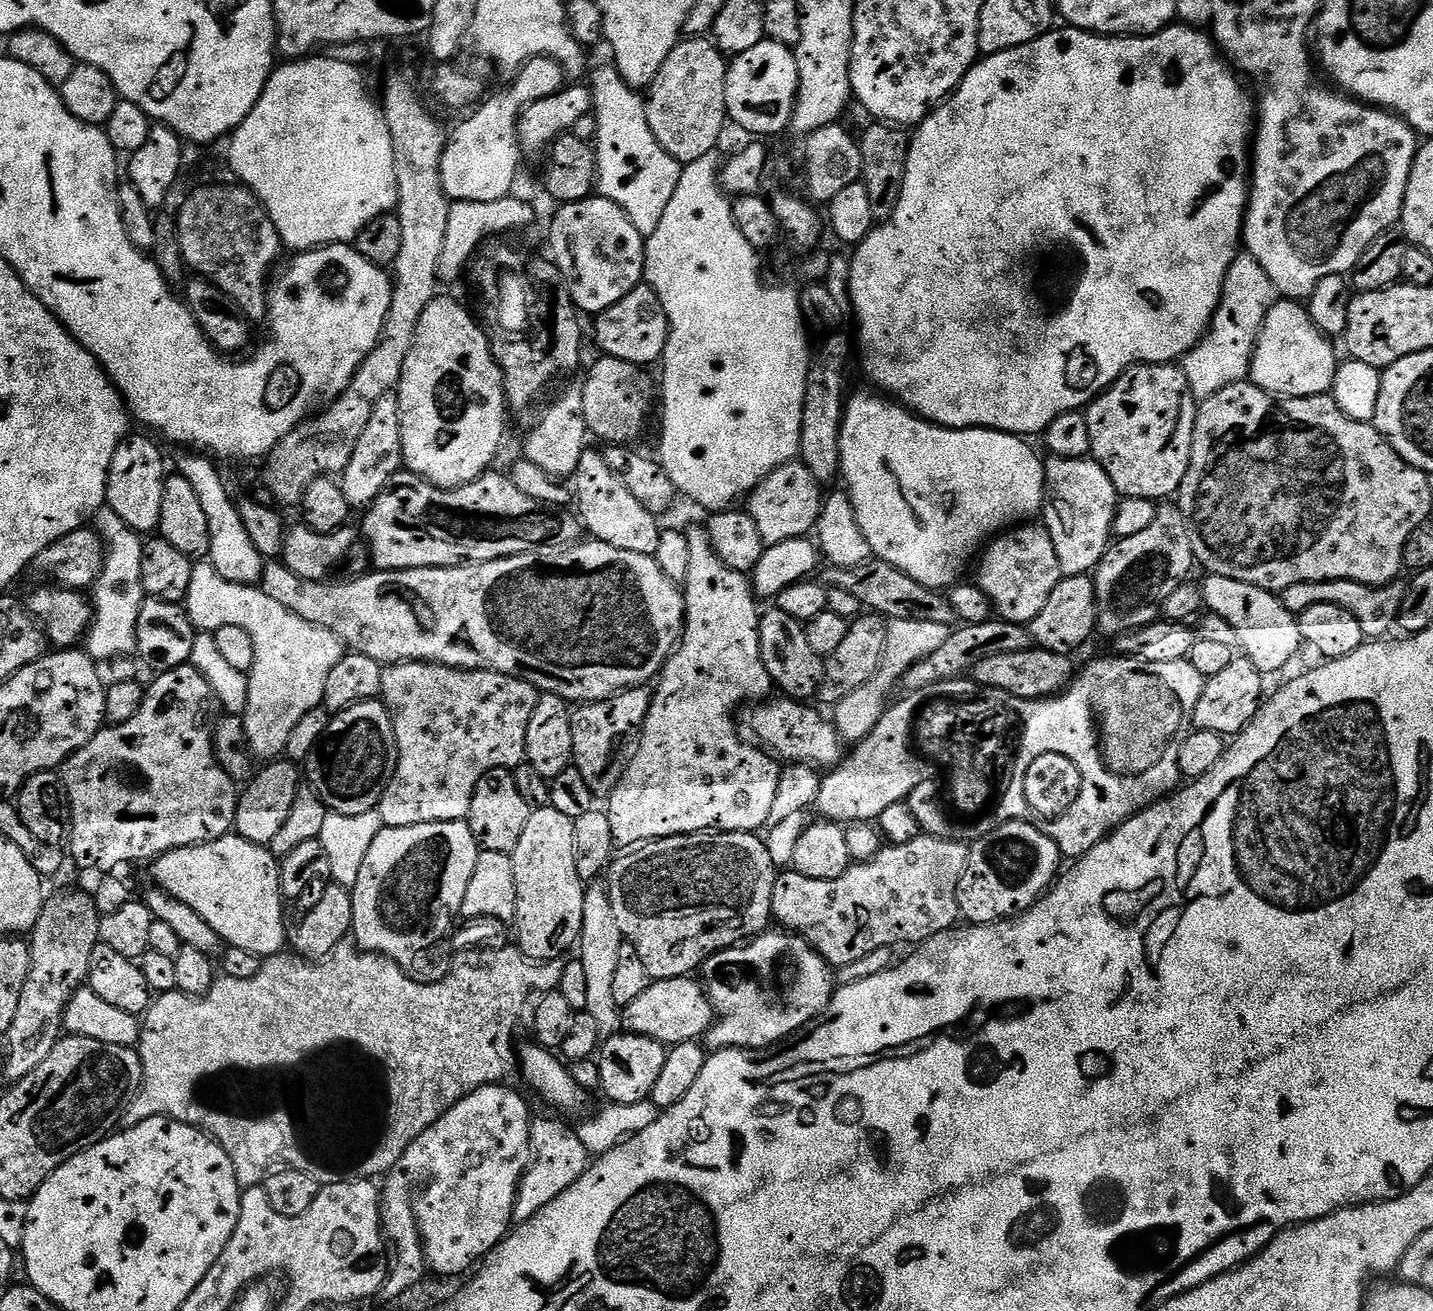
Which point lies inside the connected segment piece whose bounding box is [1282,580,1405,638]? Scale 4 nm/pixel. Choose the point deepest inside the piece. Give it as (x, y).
(1378, 609)

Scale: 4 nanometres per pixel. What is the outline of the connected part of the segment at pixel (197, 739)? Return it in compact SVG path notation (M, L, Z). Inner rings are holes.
M191 663L178 666L169 672L161 672L155 679L156 681L152 685L150 683L147 685L142 706L138 710L138 714L134 714L134 718L130 718L130 722L101 728L99 734L90 742L86 742L86 746L79 748L74 755L69 756L62 765L64 785L68 791L68 801L72 811L72 835L68 838L66 848L70 853L71 863L73 860L78 867L85 868L88 872L112 874L119 869L116 868L119 864L132 864L135 860L151 862L156 857L175 848L189 848L195 844L214 842L233 831L236 822L238 788L226 774L226 770L222 770L216 763L216 755L212 753L212 730L218 716L218 701L210 682L206 682L206 678L201 672L196 671Z

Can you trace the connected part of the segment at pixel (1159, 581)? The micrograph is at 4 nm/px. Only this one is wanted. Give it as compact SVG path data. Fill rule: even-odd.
M1161 503L1147 530L1134 534L1134 538L1116 540L1096 565L1096 632L1115 638L1161 619L1166 598L1191 577L1192 568L1192 543L1180 505Z

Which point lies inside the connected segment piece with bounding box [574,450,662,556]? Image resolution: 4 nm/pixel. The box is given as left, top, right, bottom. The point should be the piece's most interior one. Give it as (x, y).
(608, 512)

